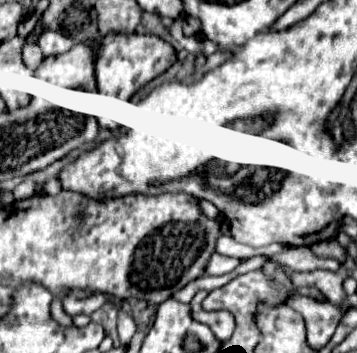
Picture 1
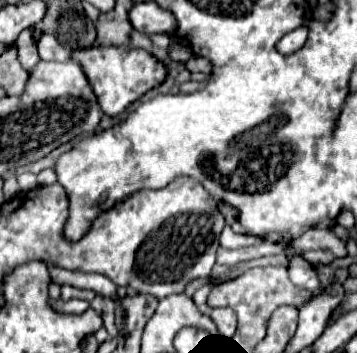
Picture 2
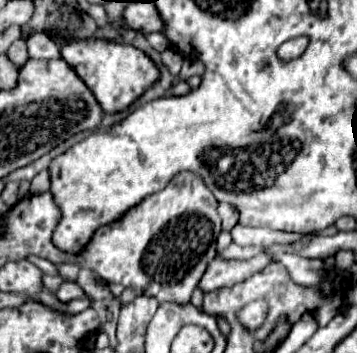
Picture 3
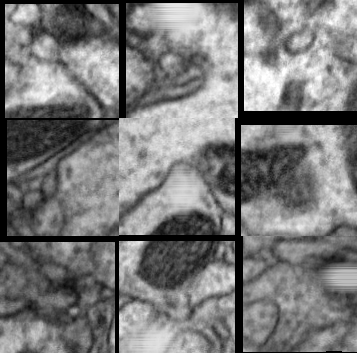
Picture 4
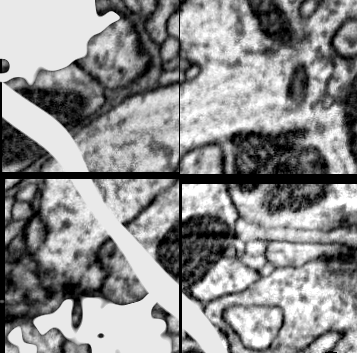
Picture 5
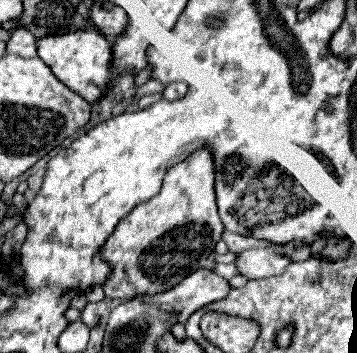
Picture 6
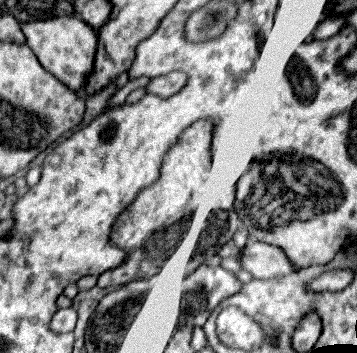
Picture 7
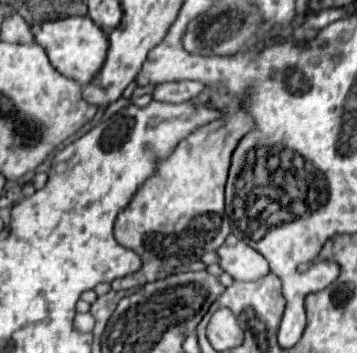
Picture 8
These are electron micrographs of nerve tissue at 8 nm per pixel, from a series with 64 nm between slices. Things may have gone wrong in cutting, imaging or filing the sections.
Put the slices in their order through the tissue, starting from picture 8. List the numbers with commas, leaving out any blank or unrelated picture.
8, 7, 6, 5, 4, 3, 2, 1

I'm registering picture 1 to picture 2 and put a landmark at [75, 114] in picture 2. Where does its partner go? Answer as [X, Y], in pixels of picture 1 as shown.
[72, 124]

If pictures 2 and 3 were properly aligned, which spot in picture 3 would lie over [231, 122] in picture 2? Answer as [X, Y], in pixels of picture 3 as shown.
[231, 122]

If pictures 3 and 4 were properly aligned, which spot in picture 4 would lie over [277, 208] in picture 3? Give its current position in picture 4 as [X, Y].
[280, 215]

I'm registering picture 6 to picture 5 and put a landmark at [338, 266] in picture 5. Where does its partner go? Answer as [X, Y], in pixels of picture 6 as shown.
[321, 272]

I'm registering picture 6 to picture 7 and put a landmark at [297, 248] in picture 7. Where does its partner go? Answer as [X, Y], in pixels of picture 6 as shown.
[276, 252]

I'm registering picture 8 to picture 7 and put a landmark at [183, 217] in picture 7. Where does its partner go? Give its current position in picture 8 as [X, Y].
[184, 221]

